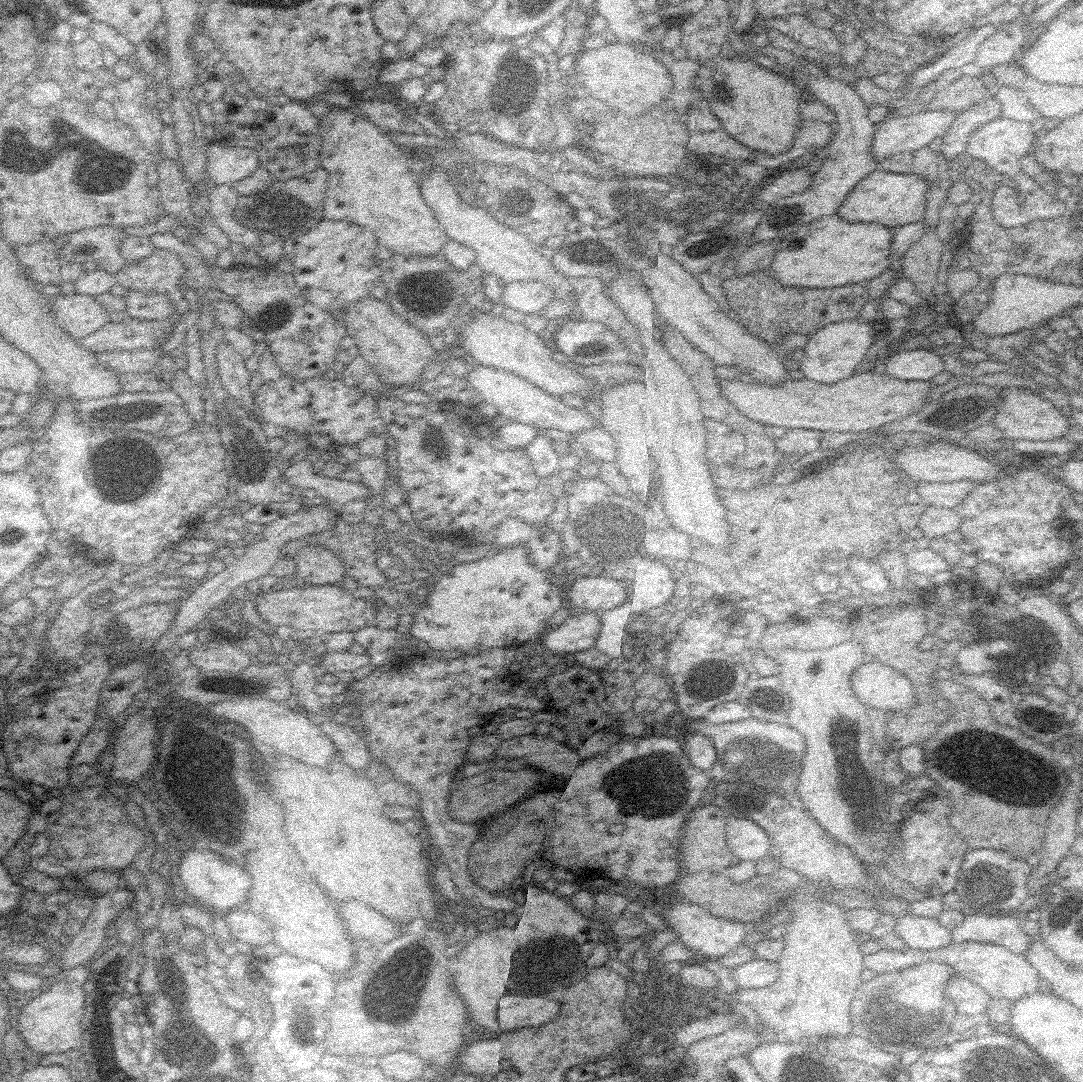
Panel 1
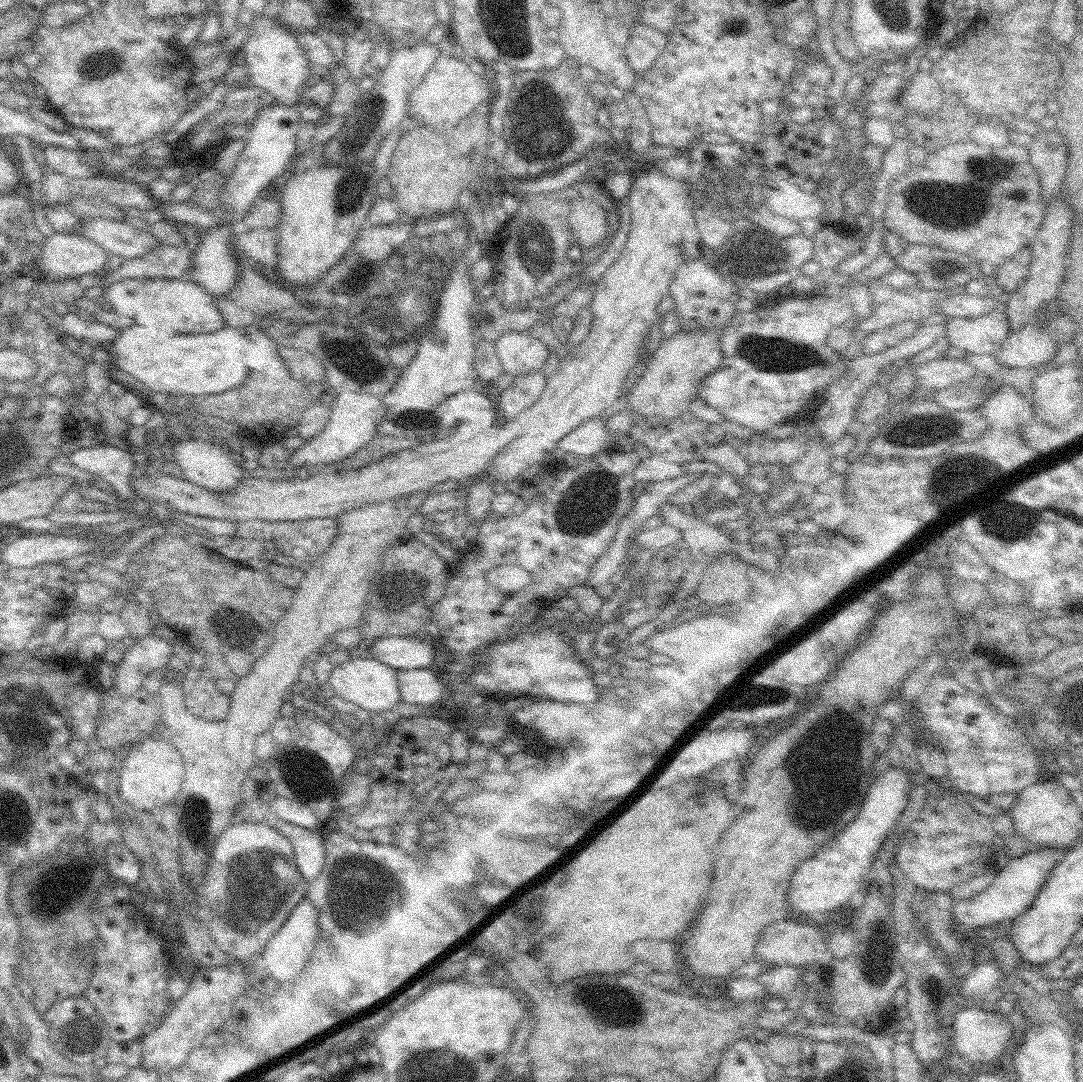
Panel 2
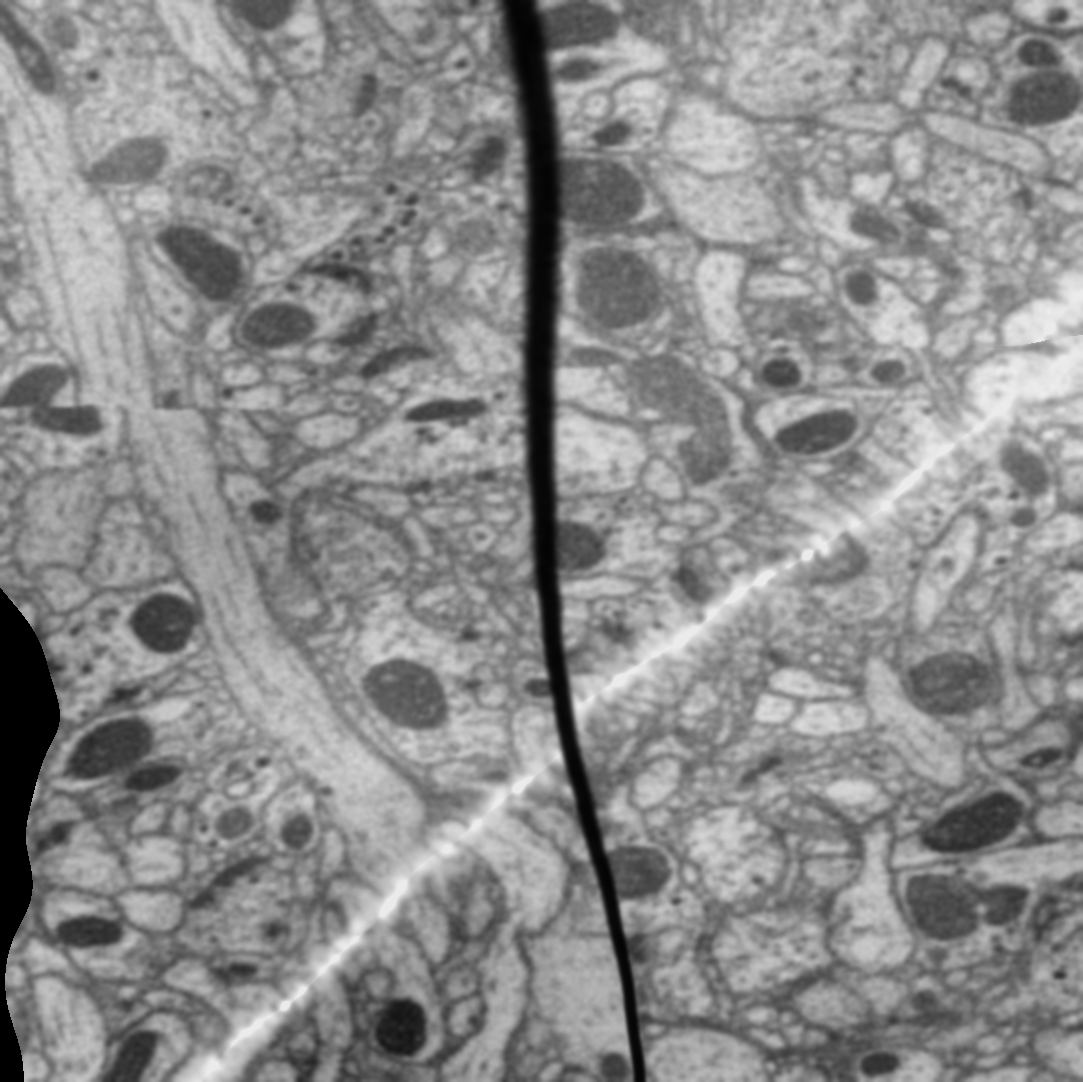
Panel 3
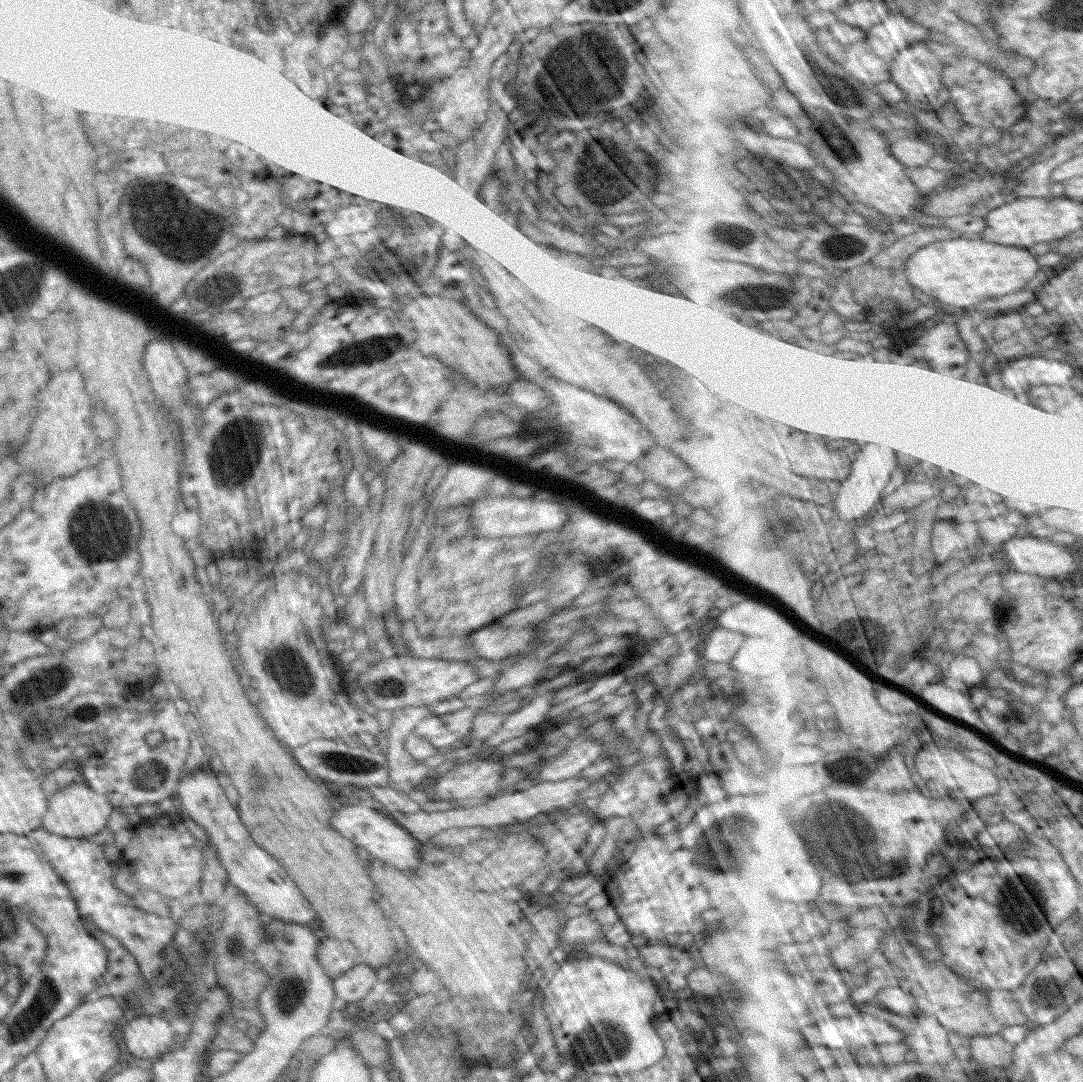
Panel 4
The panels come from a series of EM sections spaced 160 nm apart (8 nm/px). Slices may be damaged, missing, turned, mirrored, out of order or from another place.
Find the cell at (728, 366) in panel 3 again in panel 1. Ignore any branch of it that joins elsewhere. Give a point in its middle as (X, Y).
(530, 296)

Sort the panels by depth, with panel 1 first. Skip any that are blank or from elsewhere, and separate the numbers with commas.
1, 2, 4, 3

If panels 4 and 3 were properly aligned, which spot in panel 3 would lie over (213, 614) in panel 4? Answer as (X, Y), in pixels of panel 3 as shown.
(301, 660)

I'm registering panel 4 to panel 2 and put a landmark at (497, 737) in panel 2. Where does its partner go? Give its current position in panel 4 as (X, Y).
(613, 711)

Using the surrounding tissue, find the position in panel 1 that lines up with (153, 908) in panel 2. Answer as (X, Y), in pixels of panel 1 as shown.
(901, 789)

